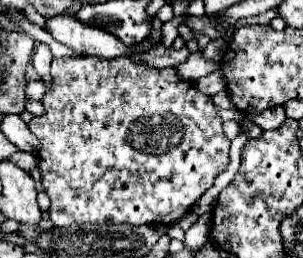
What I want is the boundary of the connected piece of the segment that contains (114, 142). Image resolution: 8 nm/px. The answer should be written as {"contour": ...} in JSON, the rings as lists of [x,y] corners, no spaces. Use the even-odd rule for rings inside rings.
{"contour":[[[60,57],[52,61],[52,77],[52,89],[42,99],[46,115],[34,117],[28,127],[42,143],[38,167],[50,197],[50,221],[56,227],[72,223],[170,225],[184,217],[226,169],[230,141],[222,131],[222,117],[212,99],[200,95],[194,83],[180,79],[176,69],[140,67],[128,57]]]}

